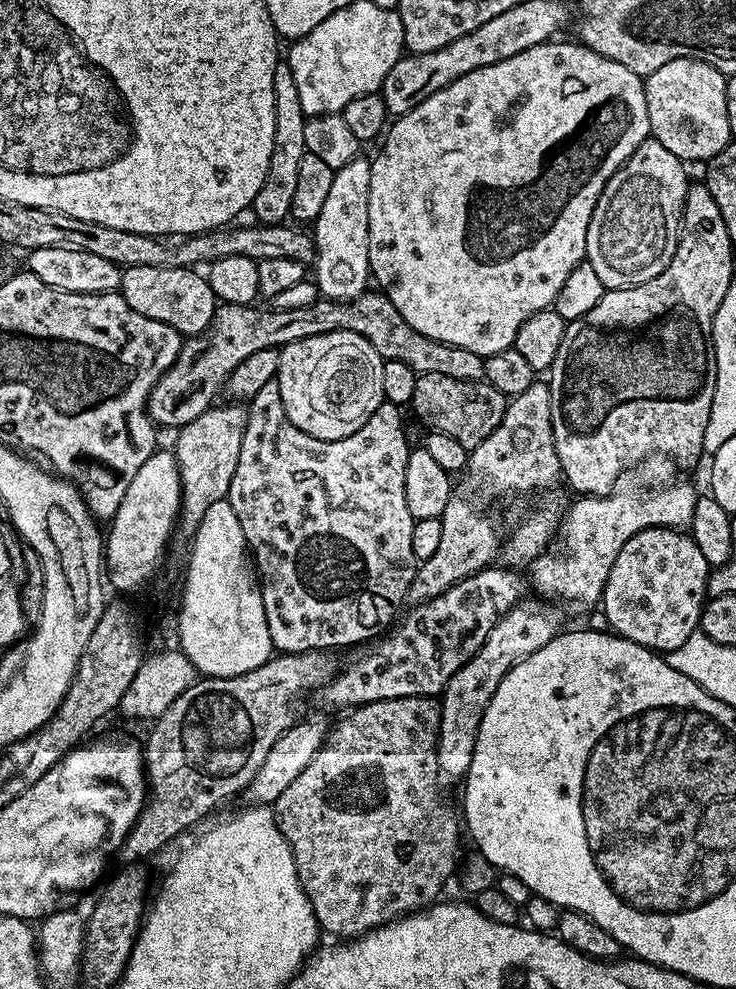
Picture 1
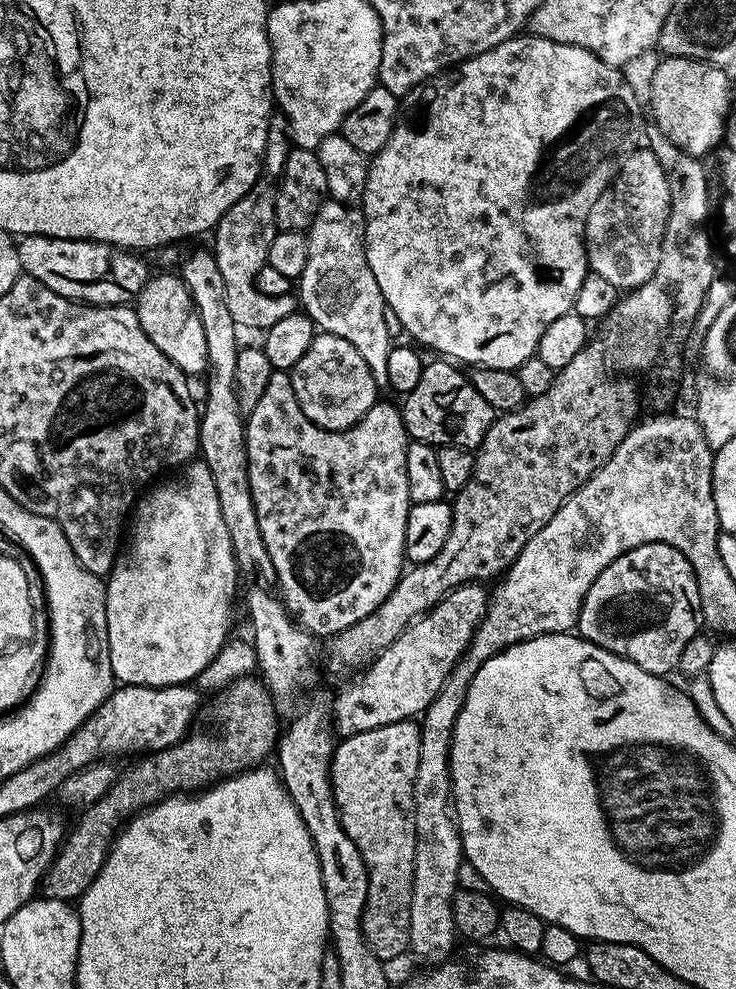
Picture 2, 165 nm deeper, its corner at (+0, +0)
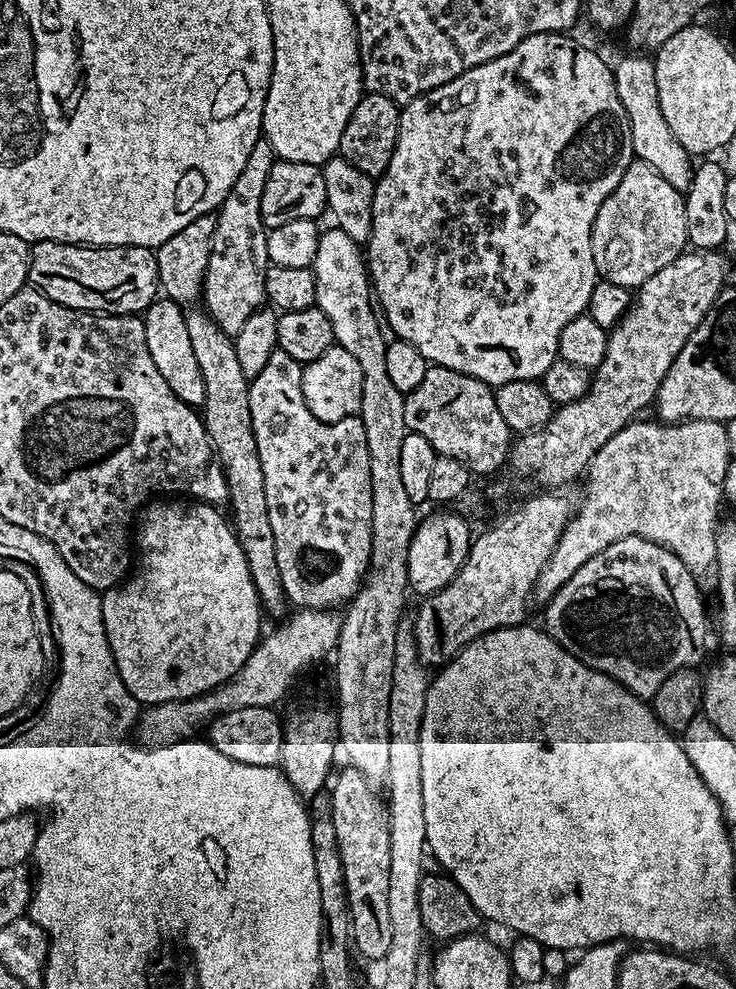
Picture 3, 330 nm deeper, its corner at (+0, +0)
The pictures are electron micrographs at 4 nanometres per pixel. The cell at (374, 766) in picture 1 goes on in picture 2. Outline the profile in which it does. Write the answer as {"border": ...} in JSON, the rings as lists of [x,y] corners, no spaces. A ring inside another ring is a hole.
{"border":[[[415,719],[403,720],[402,722],[390,722],[390,726],[378,726],[374,730],[362,730],[362,734],[345,736],[335,745],[332,754],[332,794],[336,809],[340,815],[342,826],[346,834],[358,846],[362,858],[366,862],[366,870],[370,878],[370,890],[366,898],[366,910],[362,920],[362,930],[364,931],[364,941],[370,946],[370,950],[379,958],[381,962],[396,960],[403,952],[409,951],[410,942],[410,894],[412,893],[412,883],[414,882],[414,842],[416,841],[416,831],[414,830],[414,778],[418,774],[418,750],[420,749],[420,726]]]}

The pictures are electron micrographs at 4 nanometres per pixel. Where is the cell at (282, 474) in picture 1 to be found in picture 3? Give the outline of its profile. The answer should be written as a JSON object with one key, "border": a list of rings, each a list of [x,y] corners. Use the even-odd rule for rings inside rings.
{"border":[[[276,347],[274,354],[262,366],[262,374],[252,379],[248,386],[250,398],[250,418],[254,426],[254,438],[258,446],[258,458],[262,462],[262,478],[266,478],[266,510],[270,514],[270,527],[274,530],[274,550],[278,550],[278,570],[282,574],[282,586],[284,595],[289,601],[296,603],[297,609],[323,608],[327,609],[335,600],[347,601],[356,595],[362,587],[362,581],[369,571],[372,563],[372,478],[370,476],[370,450],[366,446],[366,430],[364,424],[356,416],[346,418],[337,424],[327,424],[314,414],[310,414],[310,406],[306,406],[306,398],[302,398],[302,382],[300,374],[302,365],[290,354],[286,354],[281,348]]]}

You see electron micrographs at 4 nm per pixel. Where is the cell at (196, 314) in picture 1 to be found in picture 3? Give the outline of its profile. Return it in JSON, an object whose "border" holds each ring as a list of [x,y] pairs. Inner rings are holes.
{"border":[[[157,298],[142,313],[146,330],[146,346],[150,346],[150,358],[158,366],[158,374],[166,378],[166,386],[182,401],[193,406],[203,405],[206,382],[202,382],[202,370],[198,370],[198,358],[190,346],[190,334],[186,330],[184,308],[167,298]]]}

